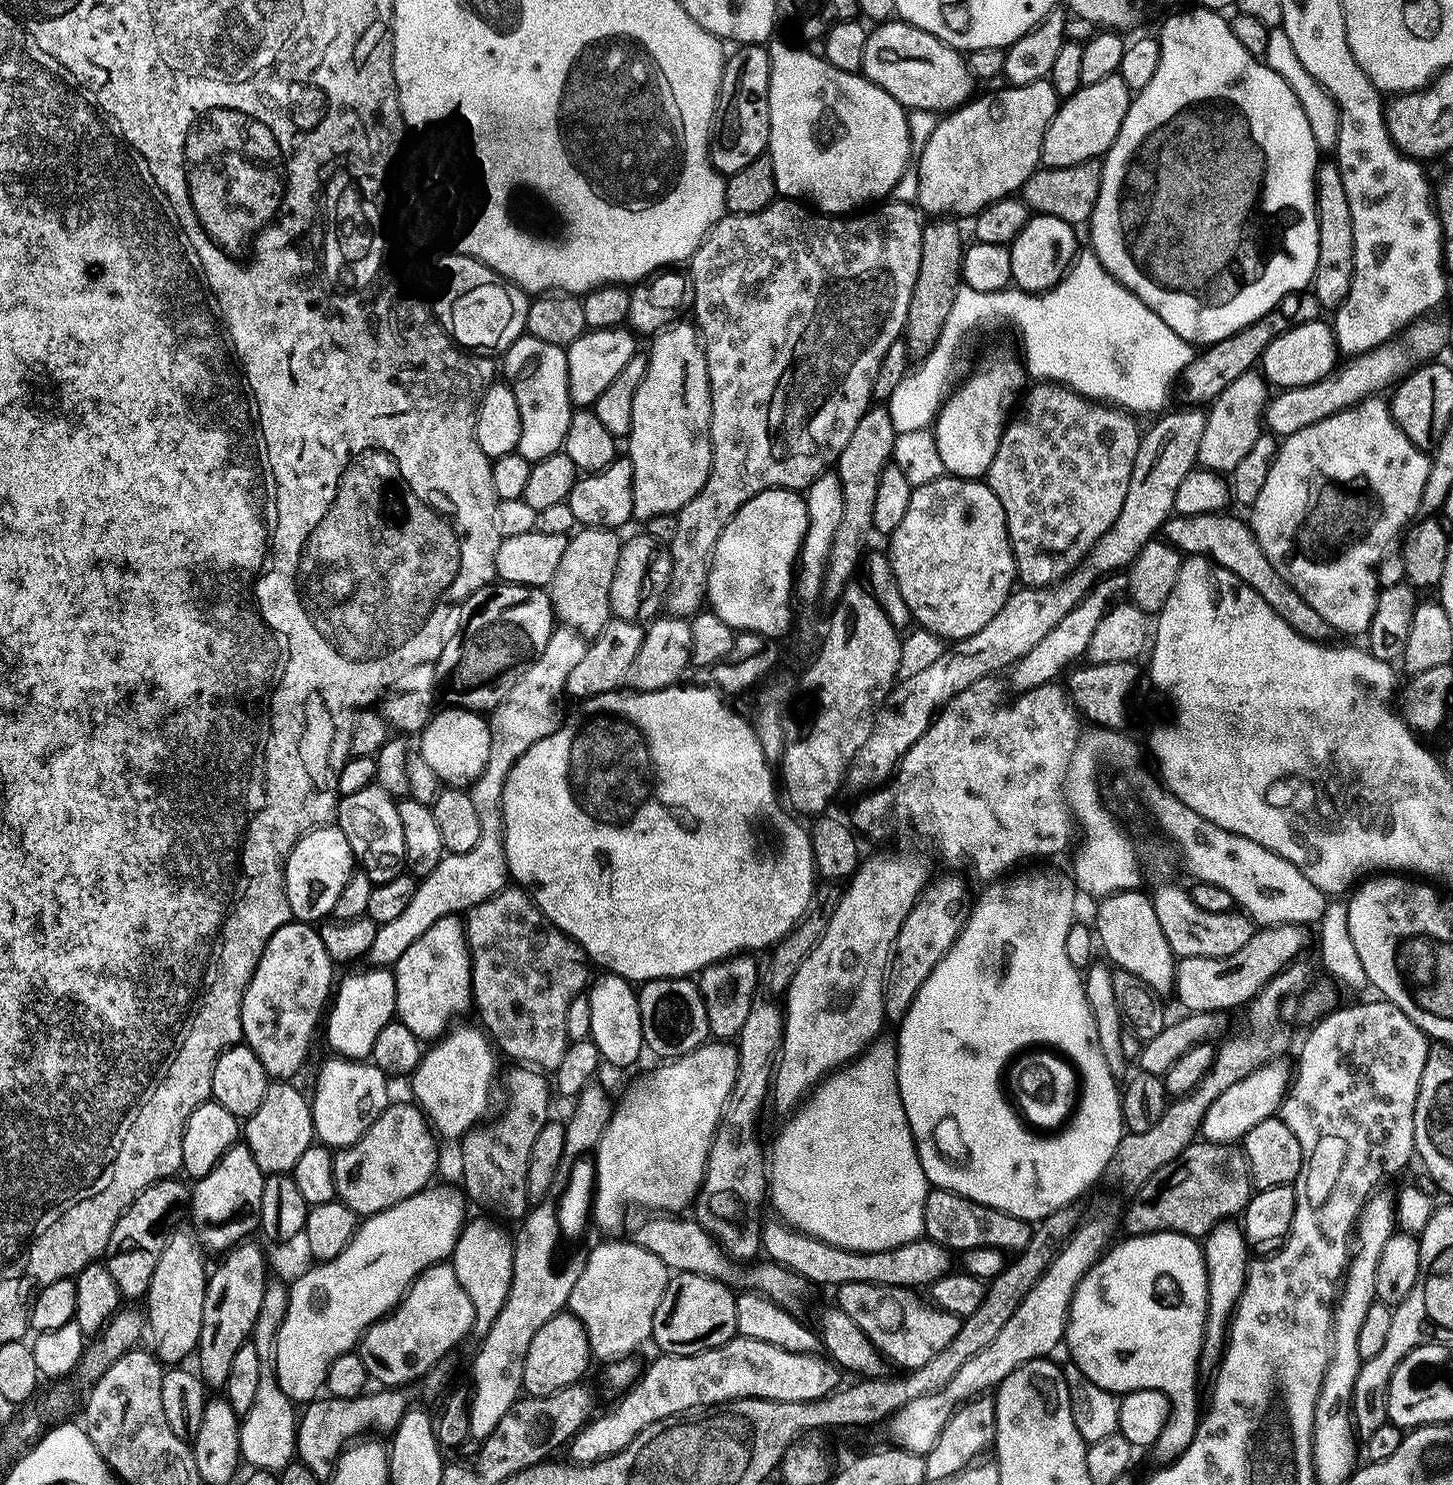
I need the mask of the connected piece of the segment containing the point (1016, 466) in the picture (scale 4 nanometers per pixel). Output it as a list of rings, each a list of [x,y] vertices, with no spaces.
[[[1040,382],[1035,385],[1036,389],[1023,397],[1024,405],[1020,408],[1020,413],[1016,416],[1016,421],[1009,423],[1001,438],[1001,445],[998,446],[997,457],[994,458],[993,465],[990,466],[986,475],[986,483],[992,488],[994,494],[998,496],[1005,511],[1006,522],[1009,528],[1009,538],[1012,540],[1013,553],[1016,555],[1017,566],[1019,568],[1019,579],[1025,585],[1034,588],[1046,588],[1054,584],[1059,584],[1061,580],[1072,575],[1081,564],[1091,555],[1092,549],[1118,522],[1118,514],[1122,514],[1122,506],[1126,506],[1126,494],[1130,494],[1130,478],[1134,474],[1134,466],[1138,458],[1140,441],[1142,439],[1142,428],[1135,424],[1133,417],[1129,413],[1103,402],[1088,400],[1080,396],[1072,389],[1064,387],[1063,384],[1051,382]]]

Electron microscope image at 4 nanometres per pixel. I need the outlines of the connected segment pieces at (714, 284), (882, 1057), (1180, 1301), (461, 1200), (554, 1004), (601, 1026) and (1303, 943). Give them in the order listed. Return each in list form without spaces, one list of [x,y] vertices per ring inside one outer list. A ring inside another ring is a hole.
[[[780,198],[775,204],[758,214],[725,215],[724,219],[708,231],[708,237],[700,243],[700,248],[692,255],[690,279],[694,308],[696,304],[694,323],[704,345],[704,357],[708,363],[708,381],[712,387],[712,469],[706,486],[702,486],[702,490],[676,516],[677,534],[670,543],[673,574],[666,597],[667,615],[691,621],[692,617],[705,611],[708,604],[708,583],[712,573],[712,563],[718,550],[718,542],[726,526],[730,526],[730,522],[738,514],[738,510],[742,510],[742,506],[746,506],[746,502],[750,502],[758,494],[775,488],[786,488],[790,492],[803,493],[811,487],[819,476],[833,467],[834,462],[839,461],[842,450],[846,450],[850,438],[854,438],[854,430],[858,430],[858,422],[862,422],[868,409],[873,407],[872,391],[878,372],[882,368],[883,359],[886,358],[890,346],[894,346],[896,341],[905,335],[908,326],[910,298],[914,298],[914,286],[918,282],[918,274],[922,266],[922,238],[926,227],[925,221],[920,221],[920,218],[922,219],[920,208],[912,204],[910,206],[888,203],[892,202],[881,203],[877,207],[881,207],[877,212],[868,212],[865,216],[856,214],[851,218],[845,218],[821,214],[791,198]],[[792,348],[796,348],[796,380],[794,380],[796,392],[774,392],[790,360],[780,360],[776,366],[772,366],[772,356],[790,356]]]
[[[881,1038],[864,1053],[858,1060],[832,1073],[827,1080],[817,1084],[814,1091],[787,1117],[788,1125],[780,1132],[776,1145],[770,1148],[770,1204],[776,1207],[781,1221],[789,1228],[806,1236],[812,1236],[823,1243],[848,1252],[882,1252],[902,1247],[903,1244],[913,1243],[924,1236],[924,1219],[926,1218],[926,1198],[930,1185],[922,1170],[922,1162],[918,1158],[916,1143],[910,1130],[910,1122],[906,1118],[906,1106],[902,1106],[902,1094],[898,1082],[898,1044],[895,1039]]]
[[[1163,1232],[1153,1236],[1133,1236],[1125,1239],[1125,1244],[1117,1243],[1102,1259],[1094,1265],[1086,1274],[1086,1278],[1078,1286],[1078,1290],[1072,1299],[1072,1315],[1068,1321],[1068,1331],[1066,1333],[1066,1348],[1072,1351],[1071,1363],[1080,1368],[1082,1374],[1097,1384],[1104,1391],[1115,1394],[1127,1394],[1129,1392],[1145,1392],[1154,1390],[1168,1397],[1172,1411],[1173,1422],[1169,1422],[1159,1440],[1152,1447],[1160,1460],[1159,1463],[1169,1464],[1177,1460],[1193,1444],[1200,1428],[1201,1407],[1198,1408],[1198,1378],[1202,1373],[1202,1357],[1204,1354],[1204,1329],[1208,1327],[1208,1266],[1204,1260],[1204,1249],[1197,1241],[1182,1234],[1173,1232]]]
[[[429,1187],[414,1198],[394,1205],[390,1210],[367,1217],[340,1256],[328,1263],[317,1263],[314,1278],[298,1280],[291,1285],[288,1312],[277,1332],[274,1369],[276,1380],[294,1405],[307,1406],[319,1397],[320,1387],[322,1390],[328,1383],[329,1369],[340,1357],[357,1351],[365,1334],[399,1306],[405,1294],[412,1289],[414,1281],[426,1269],[453,1259],[456,1243],[470,1216],[469,1205],[463,1191],[436,1187]]]
[[[520,888],[504,889],[503,892],[496,895],[493,899],[488,899],[486,903],[479,904],[471,912],[467,913],[464,922],[464,936],[469,948],[469,955],[472,958],[473,1003],[477,1013],[480,1012],[480,1016],[485,1024],[483,1024],[483,1027],[498,1044],[500,1042],[501,1045],[499,1044],[499,1047],[503,1055],[505,1053],[512,1059],[520,1061],[517,1063],[537,1068],[550,1074],[555,1073],[558,1066],[562,1064],[562,1060],[565,1058],[565,1052],[570,1043],[568,1031],[566,1030],[567,1011],[570,1010],[570,1005],[574,1002],[574,998],[583,995],[583,992],[587,989],[591,981],[589,957],[568,936],[562,935],[556,929],[547,928],[544,915],[541,914],[540,908],[533,902],[532,897]]]
[[[611,974],[601,975],[601,980],[591,985],[587,993],[590,1002],[590,1018],[592,1019],[591,1040],[598,1046],[603,1063],[613,1064],[616,1068],[632,1068],[640,1060],[640,1055],[645,1055],[644,1035],[642,1034],[642,1014],[640,1013],[640,997],[637,989],[621,976]]]
[[[1279,924],[1276,928],[1260,928],[1253,931],[1250,942],[1238,950],[1238,954],[1230,954],[1230,958],[1183,958],[1176,966],[1175,999],[1180,999],[1180,1004],[1188,1014],[1197,1012],[1230,1012],[1234,1008],[1247,1009],[1249,1004],[1274,978],[1278,978],[1284,969],[1291,967],[1299,961],[1304,951],[1308,948],[1309,929],[1302,924]]]

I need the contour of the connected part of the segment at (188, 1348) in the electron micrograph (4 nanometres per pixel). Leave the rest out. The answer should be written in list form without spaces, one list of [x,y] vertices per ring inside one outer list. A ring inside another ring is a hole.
[[[176,1232],[167,1237],[167,1244],[158,1270],[154,1270],[154,1282],[146,1297],[146,1324],[150,1336],[156,1339],[155,1355],[164,1366],[183,1365],[188,1355],[200,1347],[202,1338],[202,1314],[206,1310],[206,1290],[209,1269],[204,1269],[204,1256],[197,1237],[188,1232]]]

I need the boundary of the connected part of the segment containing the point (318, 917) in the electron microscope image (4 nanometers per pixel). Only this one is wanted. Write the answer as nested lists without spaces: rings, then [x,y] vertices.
[[[325,826],[307,832],[294,846],[288,856],[288,865],[284,867],[286,894],[293,917],[301,924],[313,926],[327,921],[357,868],[356,855],[352,852],[343,828]]]

